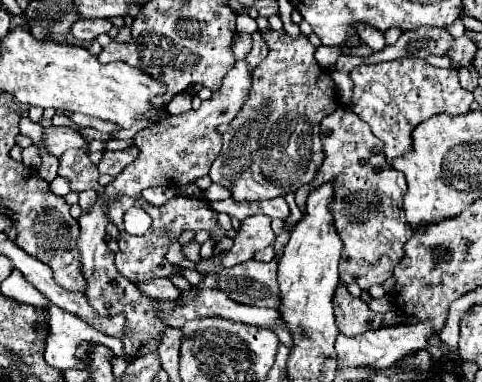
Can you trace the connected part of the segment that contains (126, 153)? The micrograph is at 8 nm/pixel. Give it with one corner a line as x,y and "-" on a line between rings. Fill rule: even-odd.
128,147
124,151
104,151
98,169
100,173
108,173
114,177
116,173
120,173
120,169
124,169
124,165
132,163
136,157
138,157
136,147

